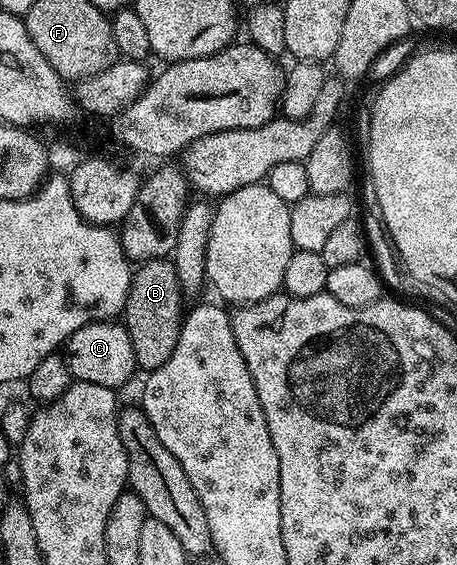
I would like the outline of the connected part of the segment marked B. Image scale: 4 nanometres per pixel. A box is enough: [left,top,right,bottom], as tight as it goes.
[124,259,184,370]

